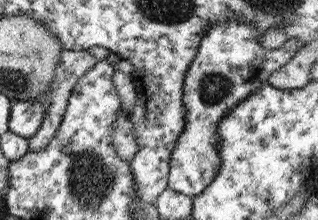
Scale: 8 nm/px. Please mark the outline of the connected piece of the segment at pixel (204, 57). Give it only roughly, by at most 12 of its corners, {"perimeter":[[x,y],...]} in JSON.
{"perimeter":[[250,21],[206,29],[184,79],[168,188],[220,166],[219,122],[302,47],[264,49]]}

